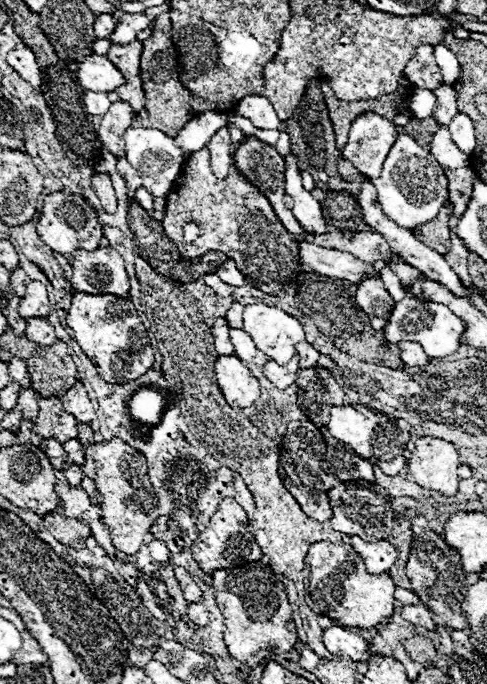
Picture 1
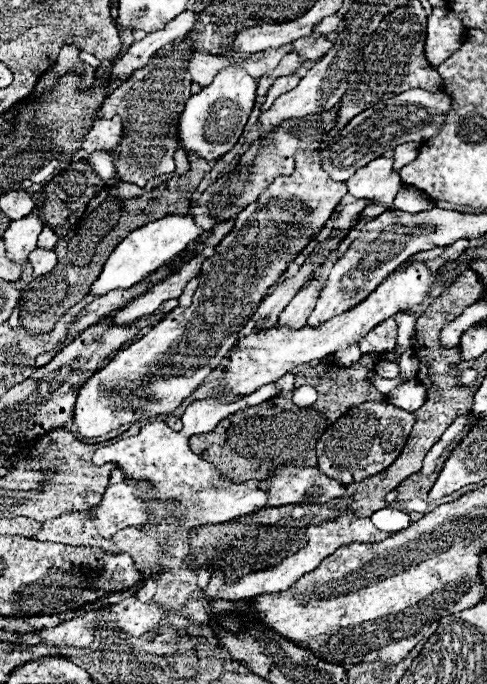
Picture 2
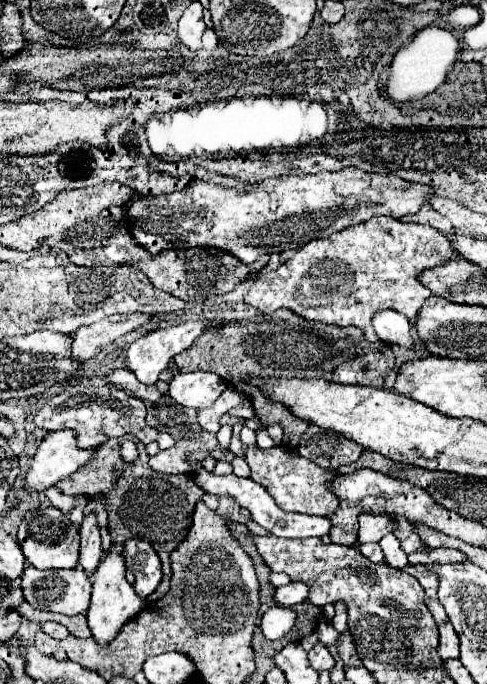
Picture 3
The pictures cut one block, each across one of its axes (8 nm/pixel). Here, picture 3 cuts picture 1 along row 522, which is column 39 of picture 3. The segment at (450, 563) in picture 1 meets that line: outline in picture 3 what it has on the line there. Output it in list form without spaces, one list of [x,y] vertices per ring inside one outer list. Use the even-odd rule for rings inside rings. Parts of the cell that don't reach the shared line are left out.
[[[66,386],[60,394],[50,398],[42,410],[34,416],[34,424],[48,432],[74,430],[78,448],[98,448],[110,438],[120,438],[124,434],[134,434],[142,444],[156,442],[158,430],[146,424],[146,406],[140,398],[118,390],[116,386]]]

